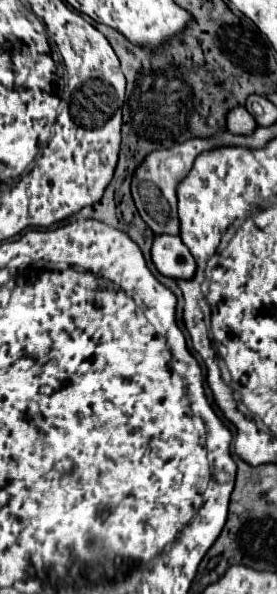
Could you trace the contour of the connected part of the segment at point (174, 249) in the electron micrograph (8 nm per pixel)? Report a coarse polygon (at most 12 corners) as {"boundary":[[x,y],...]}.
{"boundary":[[155,237],[151,257],[169,279],[189,281],[197,263],[179,237]]}

